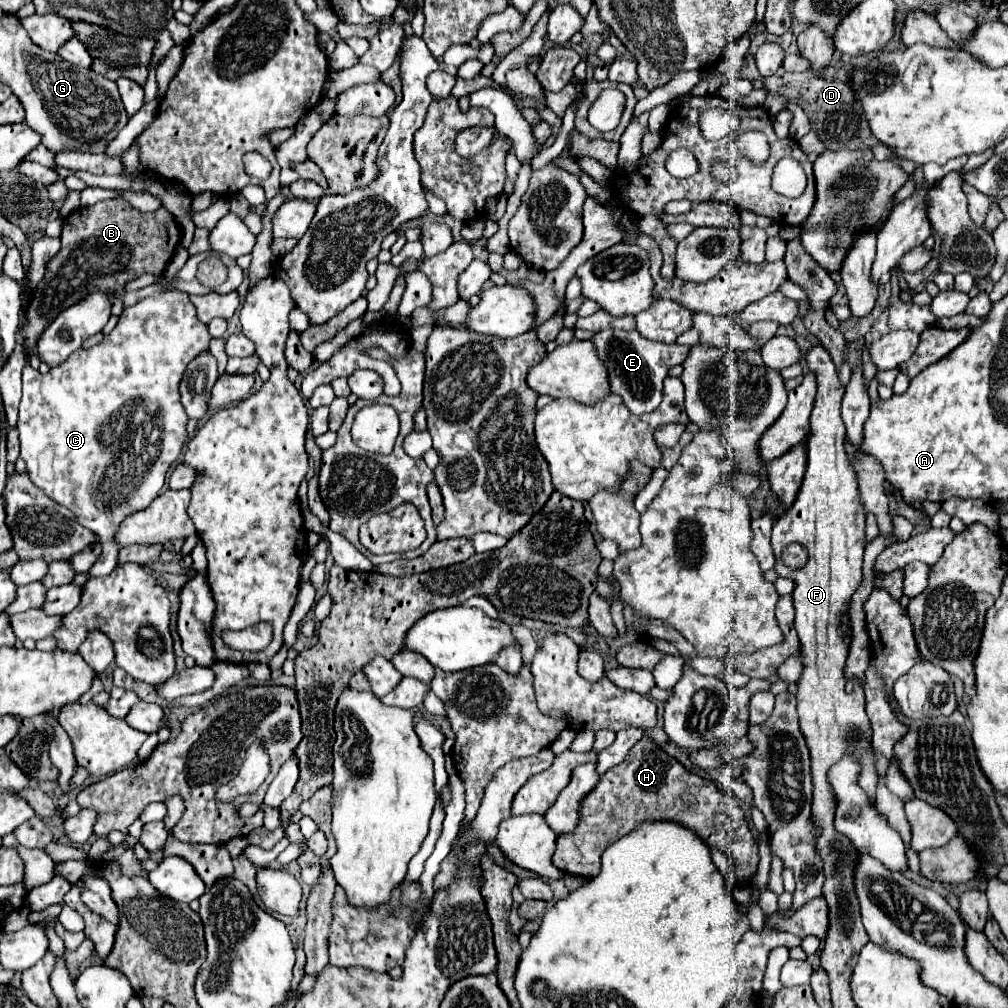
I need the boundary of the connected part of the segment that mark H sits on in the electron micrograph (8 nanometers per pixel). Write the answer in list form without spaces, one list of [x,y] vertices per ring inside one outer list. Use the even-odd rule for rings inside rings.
[[[644,736],[634,746],[634,750],[630,750],[628,758],[622,764],[614,766],[612,770],[608,770],[600,778],[596,788],[588,794],[588,798],[584,798],[584,804],[582,804],[580,812],[582,812],[580,826],[576,828],[574,834],[558,836],[556,852],[554,852],[554,858],[552,858],[552,862],[562,872],[568,872],[568,874],[576,874],[576,876],[584,876],[584,878],[596,876],[598,870],[600,870],[602,852],[612,842],[616,842],[620,836],[628,834],[640,822],[646,822],[646,820],[674,820],[674,822],[680,822],[680,824],[692,828],[698,836],[704,838],[704,842],[708,846],[718,846],[720,850],[724,850],[726,854],[730,854],[734,858],[734,872],[736,872],[736,876],[742,884],[748,884],[748,880],[752,878],[752,874],[756,872],[756,866],[758,866],[758,846],[756,846],[756,840],[754,840],[754,836],[748,828],[742,806],[734,798],[726,796],[722,790],[718,790],[712,782],[706,782],[704,778],[688,772],[676,758],[668,756],[648,736]]]

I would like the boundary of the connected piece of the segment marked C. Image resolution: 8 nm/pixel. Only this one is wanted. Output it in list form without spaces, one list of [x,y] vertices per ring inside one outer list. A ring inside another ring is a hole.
[[[166,290],[166,292],[158,292],[154,296],[148,296],[144,300],[140,300],[138,304],[130,306],[130,308],[124,308],[116,328],[104,336],[104,340],[88,350],[80,348],[76,352],[72,352],[68,356],[66,362],[62,362],[60,366],[56,368],[50,368],[48,374],[40,374],[38,370],[34,370],[30,364],[24,368],[22,372],[22,384],[24,384],[24,392],[22,392],[22,402],[20,402],[20,418],[18,418],[18,432],[20,432],[20,456],[22,460],[26,462],[26,468],[28,468],[28,476],[30,480],[40,488],[44,490],[54,502],[66,506],[68,510],[74,512],[74,516],[78,518],[78,522],[86,528],[90,528],[100,544],[102,544],[102,554],[100,558],[96,560],[96,564],[90,568],[90,576],[106,576],[110,574],[114,568],[116,568],[116,554],[120,552],[120,548],[116,546],[114,542],[114,536],[116,536],[116,530],[120,528],[120,522],[124,518],[128,518],[130,514],[138,512],[138,510],[144,510],[162,490],[164,482],[166,482],[166,472],[170,470],[170,466],[176,462],[176,458],[180,456],[182,452],[182,446],[184,442],[188,440],[188,434],[186,434],[186,424],[188,424],[188,416],[182,408],[182,402],[180,402],[180,392],[178,392],[178,384],[180,384],[180,378],[188,366],[188,362],[192,362],[192,358],[204,354],[210,350],[210,340],[212,336],[208,334],[208,326],[200,322],[198,314],[196,314],[196,308],[192,306],[192,302],[188,300],[188,294],[184,292],[178,292],[178,290]]]

